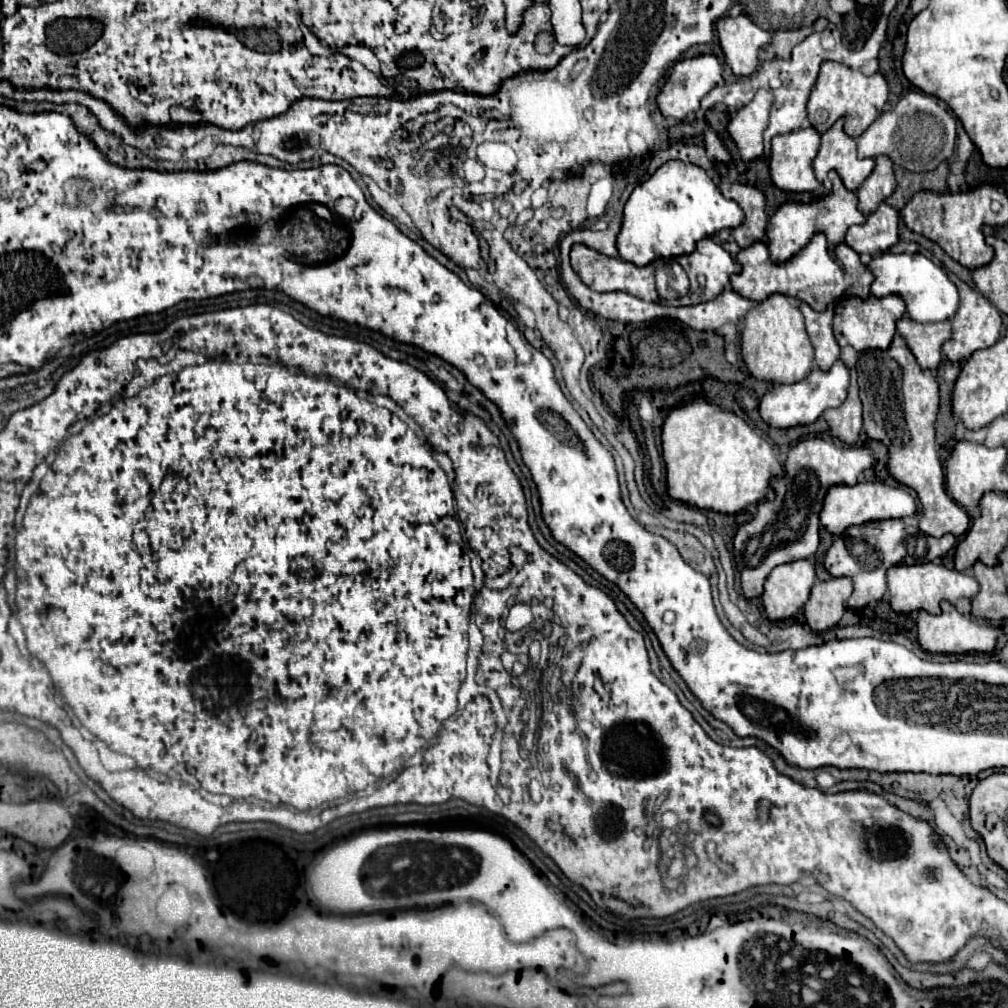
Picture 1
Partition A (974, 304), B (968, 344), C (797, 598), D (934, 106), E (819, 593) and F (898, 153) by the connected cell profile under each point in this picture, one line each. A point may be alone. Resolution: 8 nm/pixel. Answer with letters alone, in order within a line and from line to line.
A B
C
D F
E

